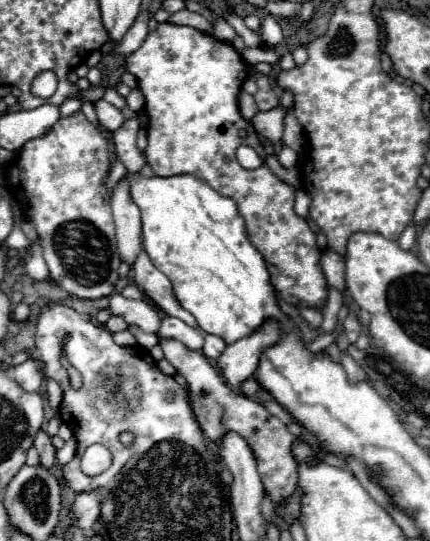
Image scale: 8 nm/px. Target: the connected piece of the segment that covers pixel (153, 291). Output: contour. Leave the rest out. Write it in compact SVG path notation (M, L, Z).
M141 251L141 255L137 257L135 265L133 265L133 273L135 273L135 283L137 287L167 315L177 317L181 321L185 321L189 327L197 327L197 321L191 313L187 313L179 301L173 295L171 289L171 281L159 273L159 269L155 269L155 265L151 263L151 259L147 257L145 251Z

